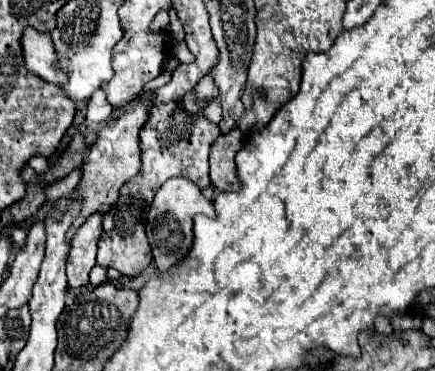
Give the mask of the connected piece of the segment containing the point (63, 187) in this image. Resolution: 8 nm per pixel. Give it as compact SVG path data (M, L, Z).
M73 169L67 177L55 181L53 185L47 187L47 191L45 191L47 199L49 201L57 201L61 197L69 197L75 191L75 187L79 185L79 179L81 179L81 169Z

